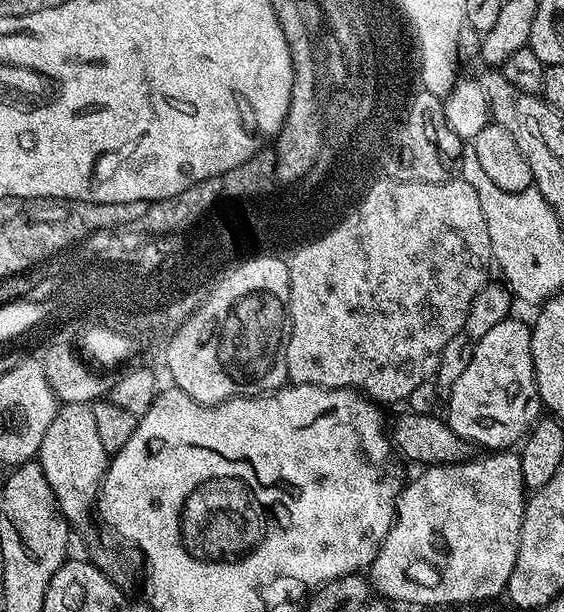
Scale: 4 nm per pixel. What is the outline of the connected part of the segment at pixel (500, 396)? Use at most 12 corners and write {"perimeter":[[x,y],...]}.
{"perimeter":[[531,325],[480,338],[444,411],[482,450],[517,445],[543,411]]}

